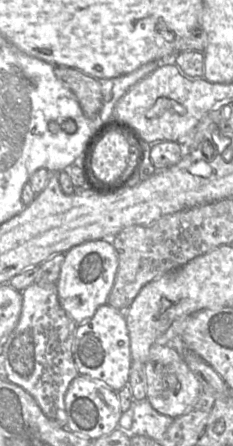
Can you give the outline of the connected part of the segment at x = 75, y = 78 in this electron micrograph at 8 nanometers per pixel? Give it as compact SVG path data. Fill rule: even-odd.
M55 66L55 74L75 94L88 118L99 117L103 106L100 80L81 70L66 66Z

